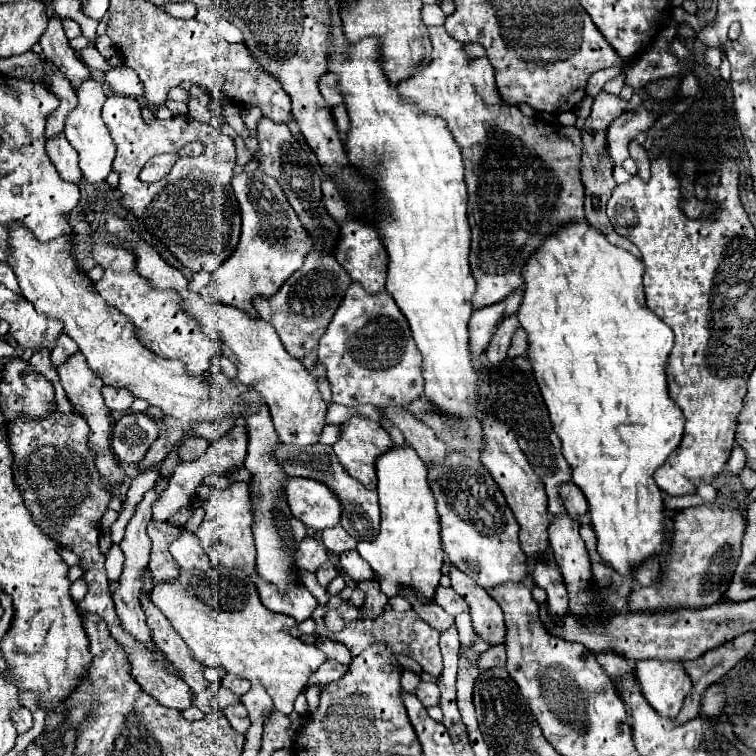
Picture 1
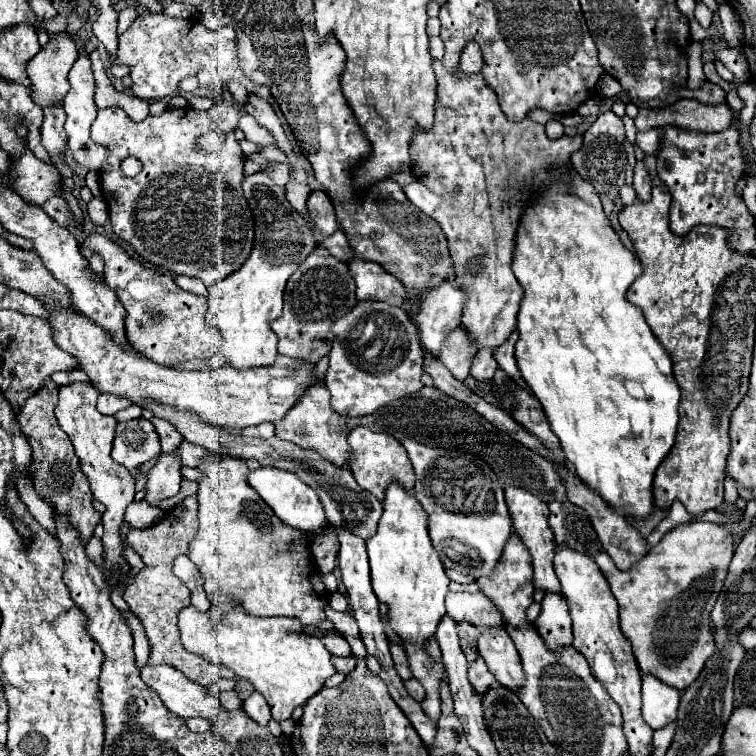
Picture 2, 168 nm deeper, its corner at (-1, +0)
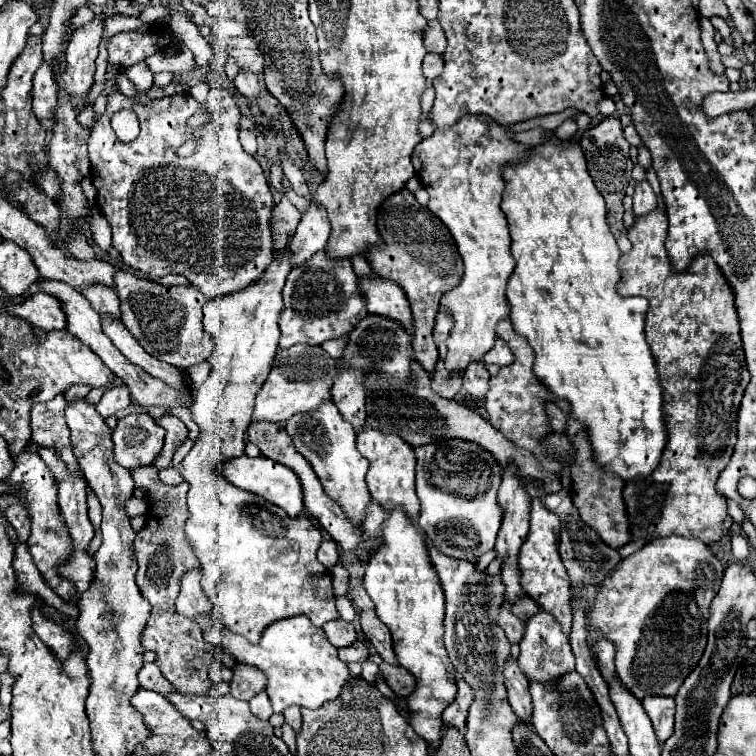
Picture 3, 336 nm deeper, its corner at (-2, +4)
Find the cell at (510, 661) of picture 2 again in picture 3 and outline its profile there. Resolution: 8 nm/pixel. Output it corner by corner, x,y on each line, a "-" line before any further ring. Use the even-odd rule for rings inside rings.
509,658
505,664
505,686
509,692
509,704
521,722
531,722
533,706
529,694
529,680
517,668
517,660

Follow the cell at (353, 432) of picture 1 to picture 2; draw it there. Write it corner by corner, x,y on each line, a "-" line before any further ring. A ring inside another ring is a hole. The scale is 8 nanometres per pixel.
356,426
348,434
348,444
350,444
350,464
348,466
354,472
356,482
360,484
360,488
374,494
380,502
384,500
384,490
392,480
398,480
400,484
404,484
404,488
414,486
412,464
408,460
404,446
394,436
372,432
366,426

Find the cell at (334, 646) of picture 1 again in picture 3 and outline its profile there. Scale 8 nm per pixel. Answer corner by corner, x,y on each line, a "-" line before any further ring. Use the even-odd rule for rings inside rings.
331,620
331,622
325,622
323,626
329,642
335,646
335,648
345,648
345,646
351,646
355,640
357,640
357,632
353,628
351,622
345,622
345,620

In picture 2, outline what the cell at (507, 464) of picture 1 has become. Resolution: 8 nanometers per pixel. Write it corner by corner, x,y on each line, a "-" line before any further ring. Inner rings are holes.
506,486
506,504
512,516
512,524
516,534
522,538
522,544
528,548
534,566
534,586
544,592
560,592
560,582
554,574
552,558
554,558
554,534
548,526
548,504
540,500
536,494
530,494
516,486

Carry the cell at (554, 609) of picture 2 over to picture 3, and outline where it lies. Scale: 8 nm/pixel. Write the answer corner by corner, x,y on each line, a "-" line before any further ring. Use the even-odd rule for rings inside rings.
539,610
529,622
527,622
527,632
523,636
523,640
519,642
521,646
521,654
519,654
519,668
521,672
533,680
533,682
539,682
539,684
545,684
545,688
555,688
557,680
561,676
565,676
567,672
575,670
575,656
571,652
571,646
569,646
569,638
561,632
557,620
549,614
549,612
543,612

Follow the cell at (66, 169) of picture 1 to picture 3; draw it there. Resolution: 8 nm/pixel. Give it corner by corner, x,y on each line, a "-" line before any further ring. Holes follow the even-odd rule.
45,62
33,76
31,98
37,118
53,118
53,112
57,108
57,82
53,78
53,68

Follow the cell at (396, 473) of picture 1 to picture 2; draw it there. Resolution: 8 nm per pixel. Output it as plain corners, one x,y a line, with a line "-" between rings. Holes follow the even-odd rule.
390,482
384,498
384,514
378,522
378,532
366,542
370,572
372,572
372,588
380,602
388,604
390,628
404,640
406,654
410,662
410,670
416,680
426,688
426,700
422,702
422,710
432,718
440,718
440,680
444,672
444,664
434,662
424,652
424,640
432,638
440,618
446,614
444,596
448,592
450,578
432,548
428,536
428,514
416,500
416,496
406,490
400,482

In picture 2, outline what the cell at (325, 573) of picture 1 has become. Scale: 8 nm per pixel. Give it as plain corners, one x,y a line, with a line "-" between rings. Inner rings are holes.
326,528
312,540
312,554
316,558
320,572
332,572
336,568
338,548
340,548
338,534
332,528

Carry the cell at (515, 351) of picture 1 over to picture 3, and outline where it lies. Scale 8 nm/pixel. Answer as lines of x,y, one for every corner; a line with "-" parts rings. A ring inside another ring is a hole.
497,338
495,346
485,354
483,362
485,364
497,364
497,366
509,366
513,362
513,354
511,354
509,346
505,344
505,340

